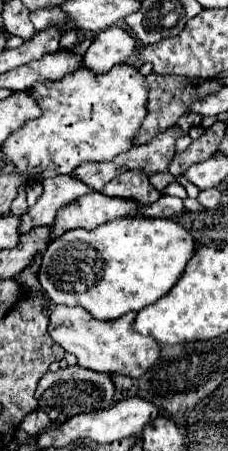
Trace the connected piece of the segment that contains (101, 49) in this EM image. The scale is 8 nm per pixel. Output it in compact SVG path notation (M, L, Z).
M113 26L95 36L91 46L83 54L83 66L97 74L105 74L115 64L127 62L135 54L135 50L135 38L129 32Z

